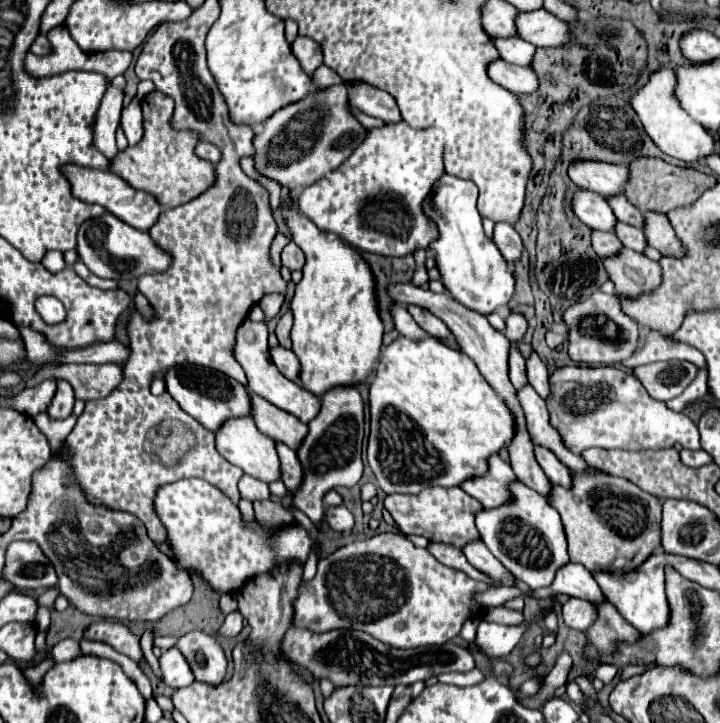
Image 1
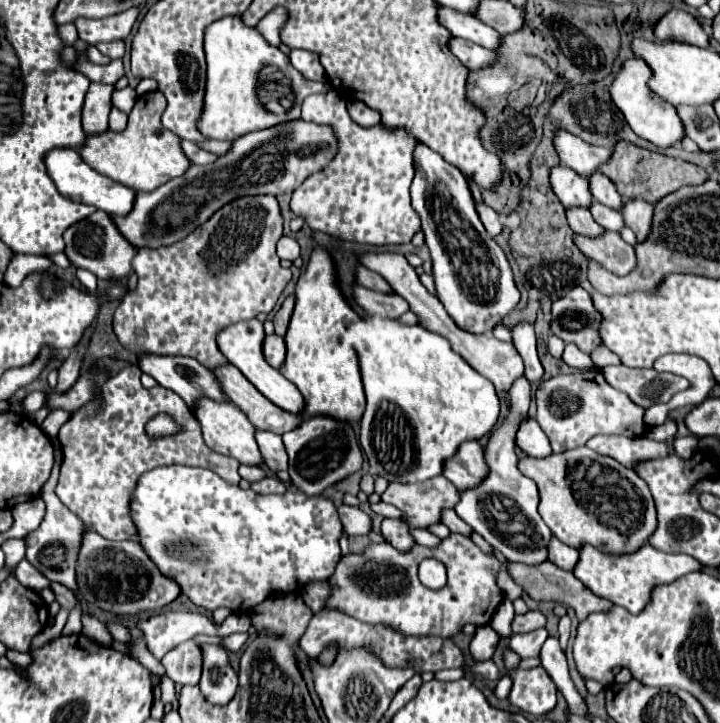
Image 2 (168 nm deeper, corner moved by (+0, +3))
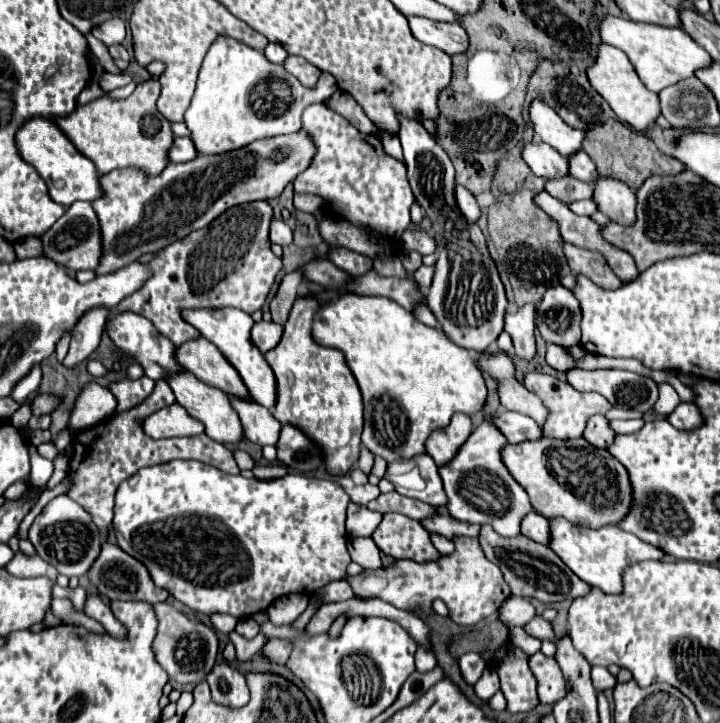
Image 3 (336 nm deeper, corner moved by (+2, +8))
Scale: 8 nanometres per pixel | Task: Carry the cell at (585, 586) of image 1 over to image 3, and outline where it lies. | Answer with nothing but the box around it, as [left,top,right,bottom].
[522,512,552,546]

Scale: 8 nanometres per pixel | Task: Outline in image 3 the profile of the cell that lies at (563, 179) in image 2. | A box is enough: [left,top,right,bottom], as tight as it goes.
[524,144,570,180]

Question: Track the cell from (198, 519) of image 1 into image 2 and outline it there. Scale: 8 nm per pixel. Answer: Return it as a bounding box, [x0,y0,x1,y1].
[130,465,342,613]

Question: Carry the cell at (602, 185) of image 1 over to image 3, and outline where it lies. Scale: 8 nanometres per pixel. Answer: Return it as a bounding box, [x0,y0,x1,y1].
[530,100,586,156]

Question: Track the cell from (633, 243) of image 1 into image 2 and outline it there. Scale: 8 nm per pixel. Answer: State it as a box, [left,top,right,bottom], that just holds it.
[590,201,624,231]

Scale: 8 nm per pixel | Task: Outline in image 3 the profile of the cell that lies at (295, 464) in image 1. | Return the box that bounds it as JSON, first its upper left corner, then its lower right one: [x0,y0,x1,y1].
[230,398,282,446]

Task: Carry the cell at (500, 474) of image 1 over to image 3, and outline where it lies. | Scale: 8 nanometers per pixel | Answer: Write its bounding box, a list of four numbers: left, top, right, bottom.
[426,416,472,468]

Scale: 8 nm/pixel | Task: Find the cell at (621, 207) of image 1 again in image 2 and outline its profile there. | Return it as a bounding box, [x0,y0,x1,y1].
[590,171,624,211]

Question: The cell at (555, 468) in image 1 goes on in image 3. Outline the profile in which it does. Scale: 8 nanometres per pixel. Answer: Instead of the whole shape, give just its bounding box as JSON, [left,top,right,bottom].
[496,412,542,444]

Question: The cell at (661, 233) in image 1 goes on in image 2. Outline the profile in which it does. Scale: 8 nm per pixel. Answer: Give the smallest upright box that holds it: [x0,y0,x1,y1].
[622,199,654,241]

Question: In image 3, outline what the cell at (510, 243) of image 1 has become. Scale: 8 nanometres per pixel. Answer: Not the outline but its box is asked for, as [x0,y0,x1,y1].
[456,186,480,222]

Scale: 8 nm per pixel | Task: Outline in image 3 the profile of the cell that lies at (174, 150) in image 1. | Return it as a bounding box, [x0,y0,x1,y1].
[58,80,174,176]

